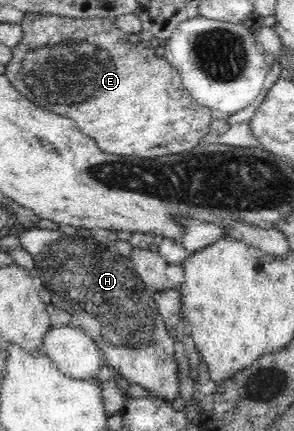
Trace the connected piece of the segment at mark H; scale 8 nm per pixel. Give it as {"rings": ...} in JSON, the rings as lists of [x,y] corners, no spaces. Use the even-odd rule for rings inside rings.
{"rings":[[[32,227],[25,229],[19,236],[21,240],[21,248],[26,250],[28,254],[31,254],[34,260],[34,274],[31,275],[34,287],[36,290],[41,290],[46,288],[52,293],[52,306],[59,307],[65,312],[71,315],[71,319],[80,329],[84,330],[86,336],[90,336],[97,346],[100,348],[100,351],[103,352],[103,355],[106,356],[104,359],[104,364],[110,366],[112,370],[116,370],[116,374],[119,374],[119,378],[124,378],[124,382],[129,382],[131,384],[141,385],[142,389],[145,389],[145,392],[152,394],[156,398],[160,398],[162,401],[171,403],[172,400],[176,400],[179,397],[180,382],[178,381],[178,363],[176,363],[173,337],[169,334],[169,330],[165,325],[163,317],[159,314],[157,310],[155,299],[152,294],[150,294],[140,280],[138,273],[134,271],[133,262],[128,258],[123,257],[119,252],[114,249],[109,248],[106,245],[102,245],[99,242],[94,242],[93,238],[82,237],[79,235],[68,235],[60,232],[59,230],[50,230],[42,229],[39,227]]]}

